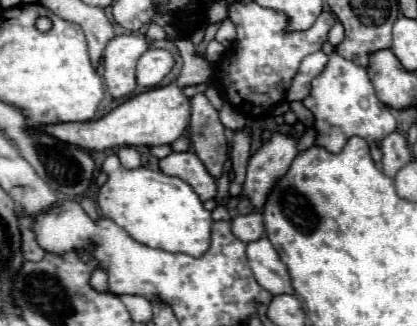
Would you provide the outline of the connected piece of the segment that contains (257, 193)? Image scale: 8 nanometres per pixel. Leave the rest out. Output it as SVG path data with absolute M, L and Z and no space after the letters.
M275 132L271 140L265 142L251 156L241 196L247 196L253 202L253 206L261 210L267 202L271 186L275 186L275 182L279 182L279 178L287 174L295 156L297 156L297 140Z

